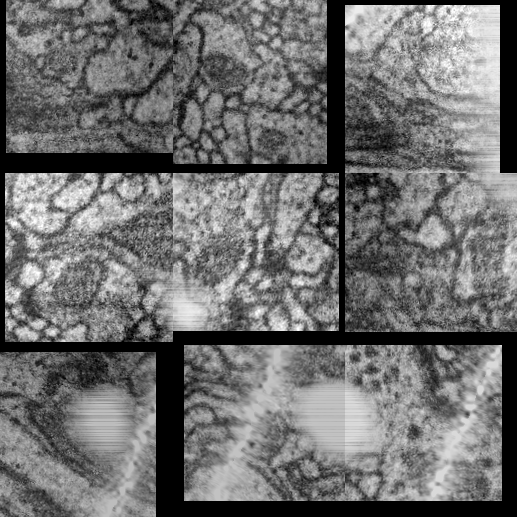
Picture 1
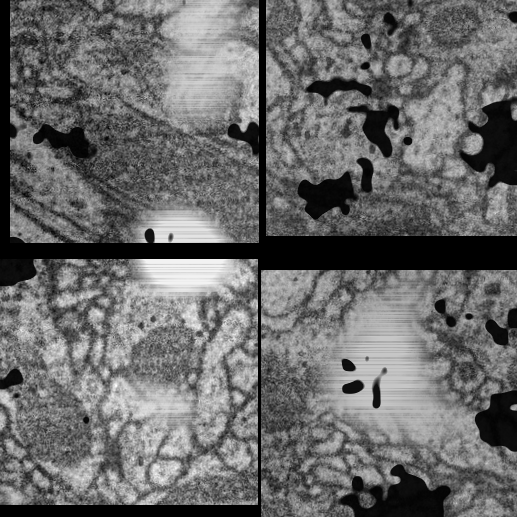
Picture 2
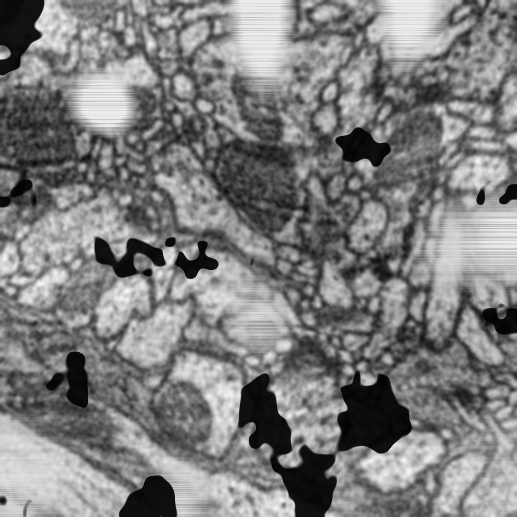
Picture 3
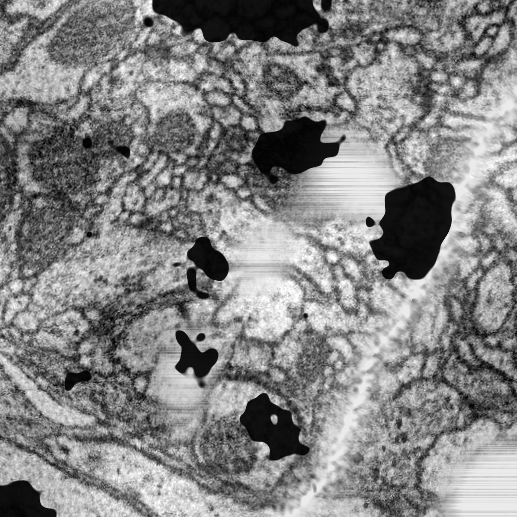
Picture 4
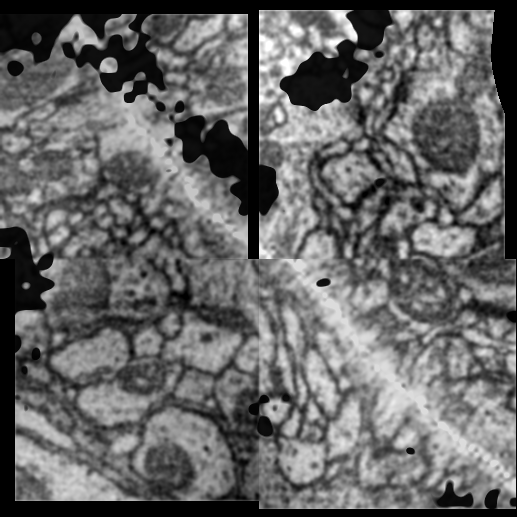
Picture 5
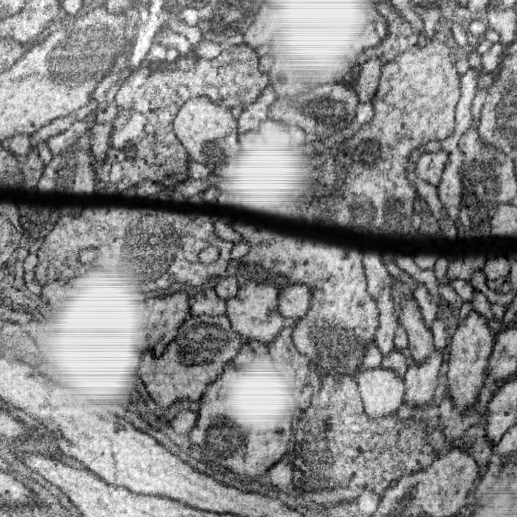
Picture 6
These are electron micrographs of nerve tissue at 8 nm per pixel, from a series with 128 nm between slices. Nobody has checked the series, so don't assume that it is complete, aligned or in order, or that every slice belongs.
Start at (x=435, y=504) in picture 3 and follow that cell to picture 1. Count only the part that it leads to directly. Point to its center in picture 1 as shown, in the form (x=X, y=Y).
(x=465, y=202)

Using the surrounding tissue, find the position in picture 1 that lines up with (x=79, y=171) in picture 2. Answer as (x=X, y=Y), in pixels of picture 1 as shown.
(x=26, y=447)

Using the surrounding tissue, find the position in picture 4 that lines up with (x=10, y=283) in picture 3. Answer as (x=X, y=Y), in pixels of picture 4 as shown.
(x=25, y=319)

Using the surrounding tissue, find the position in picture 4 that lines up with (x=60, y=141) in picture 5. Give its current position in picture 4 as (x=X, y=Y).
(x=119, y=113)

